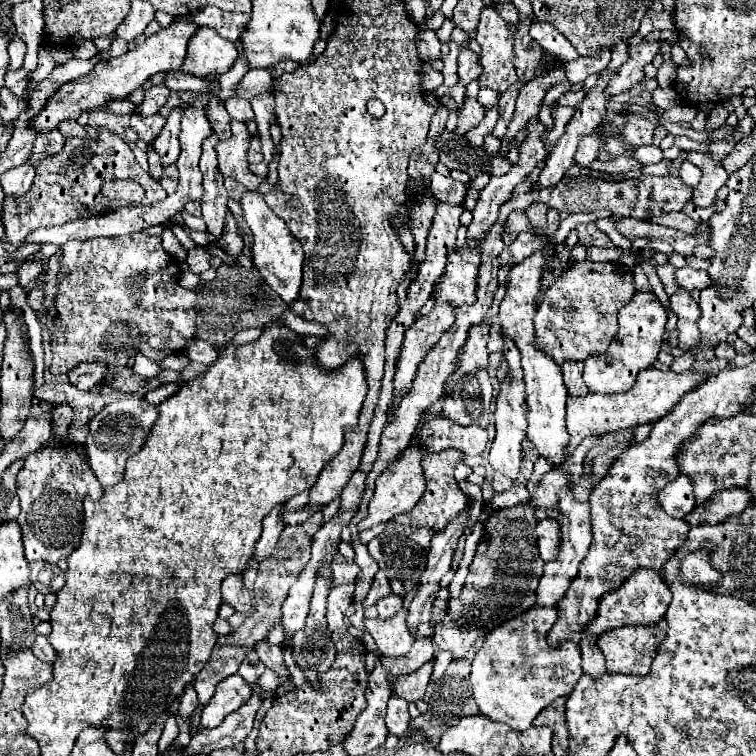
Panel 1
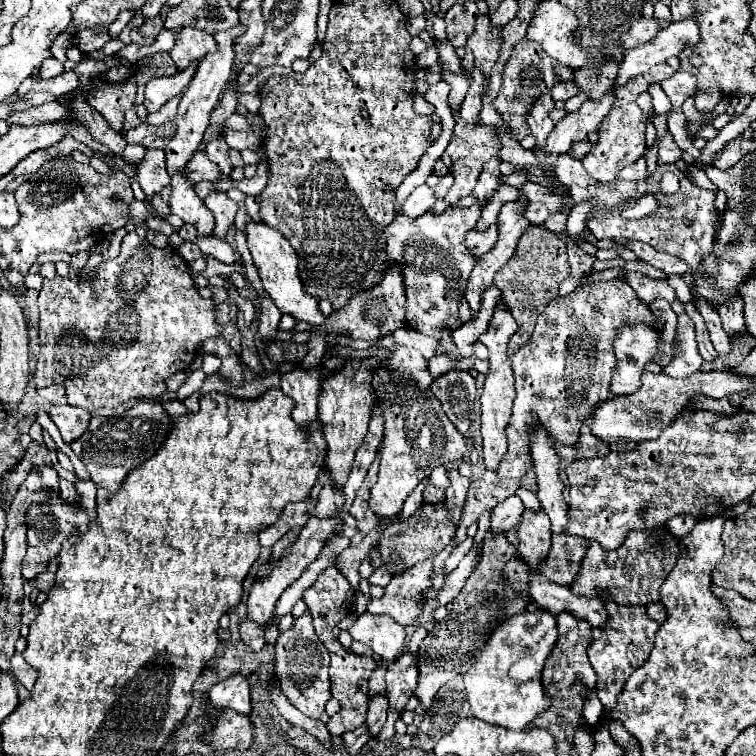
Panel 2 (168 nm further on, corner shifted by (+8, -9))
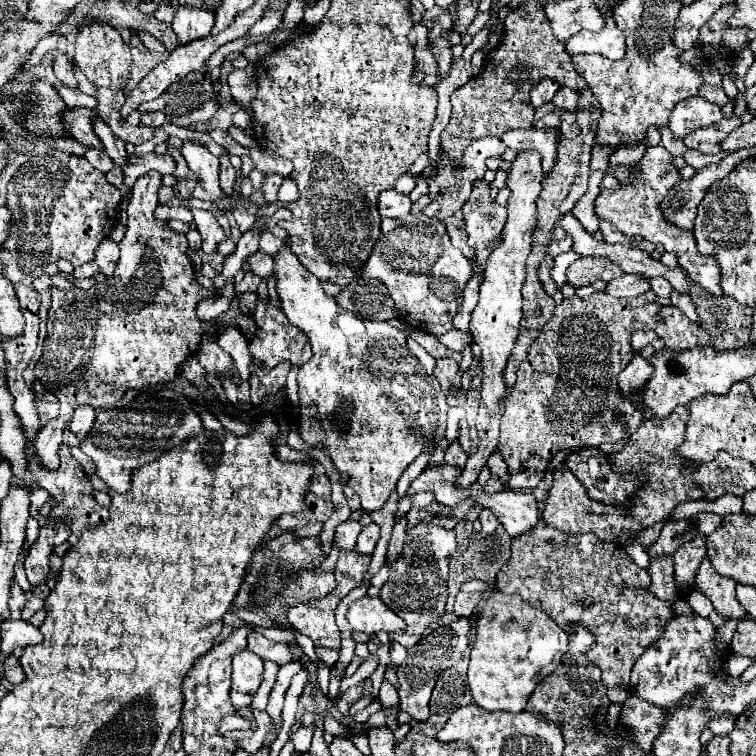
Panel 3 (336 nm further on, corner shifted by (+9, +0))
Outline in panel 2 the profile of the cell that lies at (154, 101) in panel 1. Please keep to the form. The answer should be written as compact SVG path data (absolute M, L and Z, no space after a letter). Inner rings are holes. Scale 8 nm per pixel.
M189 64L189 68L185 68L183 72L175 72L173 76L167 78L149 80L145 86L145 102L143 102L147 112L159 112L163 104L167 104L171 98L181 94L187 88L189 80L193 78L195 70L197 64Z

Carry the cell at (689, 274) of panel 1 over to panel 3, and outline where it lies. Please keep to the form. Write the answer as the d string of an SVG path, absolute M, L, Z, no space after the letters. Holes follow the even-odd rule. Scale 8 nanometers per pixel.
M628 273L628 275L620 277L620 279L610 281L610 283L606 285L604 293L612 295L612 297L624 299L624 297L644 295L648 289L650 289L650 285L648 285L648 279L646 279L644 275L632 275L632 273Z

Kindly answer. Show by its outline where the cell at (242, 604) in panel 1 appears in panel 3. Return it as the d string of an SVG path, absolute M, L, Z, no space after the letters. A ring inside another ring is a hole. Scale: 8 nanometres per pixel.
M248 635L248 649L254 651L258 657L262 657L264 661L274 661L278 665L286 665L292 661L292 653L288 649L286 643L276 643L266 639L264 635Z

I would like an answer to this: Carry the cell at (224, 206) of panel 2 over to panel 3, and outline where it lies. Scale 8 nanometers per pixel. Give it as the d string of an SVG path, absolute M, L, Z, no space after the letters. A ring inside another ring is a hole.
M184 141L182 155L190 167L192 173L198 175L198 185L192 191L192 197L214 201L224 197L220 185L218 185L218 157L214 157L200 141Z

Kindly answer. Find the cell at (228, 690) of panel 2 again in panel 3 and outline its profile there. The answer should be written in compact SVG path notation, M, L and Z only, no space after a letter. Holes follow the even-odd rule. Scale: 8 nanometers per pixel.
M244 649L234 657L232 689L230 689L234 707L244 707L252 703L252 697L262 683L262 673L264 673L264 661L256 653Z

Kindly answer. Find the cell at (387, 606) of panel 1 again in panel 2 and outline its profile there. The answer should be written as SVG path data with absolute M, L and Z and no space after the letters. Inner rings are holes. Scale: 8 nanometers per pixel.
M423 560L415 564L413 568L397 574L391 578L391 582L385 586L385 594L377 600L371 600L367 610L371 614L387 614L399 624L417 624L429 628L429 622L433 620L435 602L429 600L429 610L425 618L421 618L421 596L425 588L431 586L431 566L433 560Z

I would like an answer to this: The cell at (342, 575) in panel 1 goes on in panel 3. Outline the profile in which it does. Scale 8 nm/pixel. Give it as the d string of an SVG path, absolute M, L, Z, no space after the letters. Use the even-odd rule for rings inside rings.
M376 523L368 525L362 529L362 533L358 535L358 543L356 543L356 551L360 551L362 555L370 555L374 551L374 545L380 537L380 527Z

